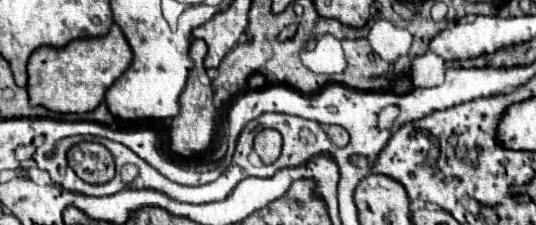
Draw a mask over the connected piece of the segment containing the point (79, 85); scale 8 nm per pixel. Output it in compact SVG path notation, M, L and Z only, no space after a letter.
M117 24L99 38L73 40L65 48L39 48L27 64L27 92L31 106L43 106L55 114L85 114L99 106L107 88L129 68L131 48Z

